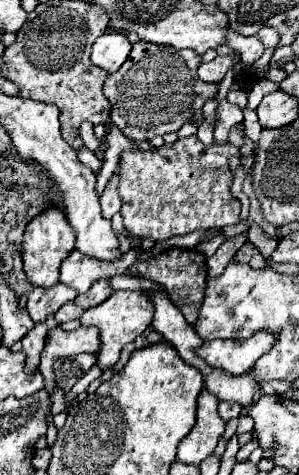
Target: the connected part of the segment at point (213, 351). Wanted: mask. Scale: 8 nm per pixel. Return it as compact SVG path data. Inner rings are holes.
M255 332L255 336L247 340L211 340L205 342L197 352L199 356L209 362L211 366L223 368L231 374L243 374L255 366L255 362L267 354L273 344L277 342L277 336L273 332Z

